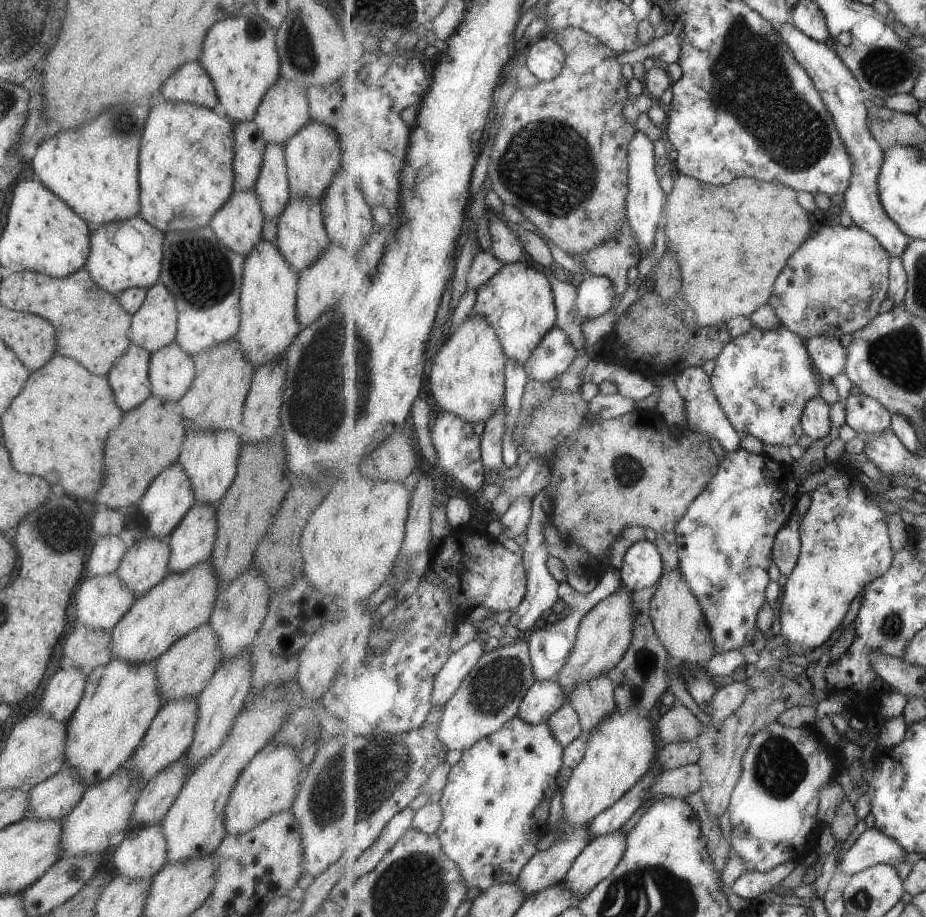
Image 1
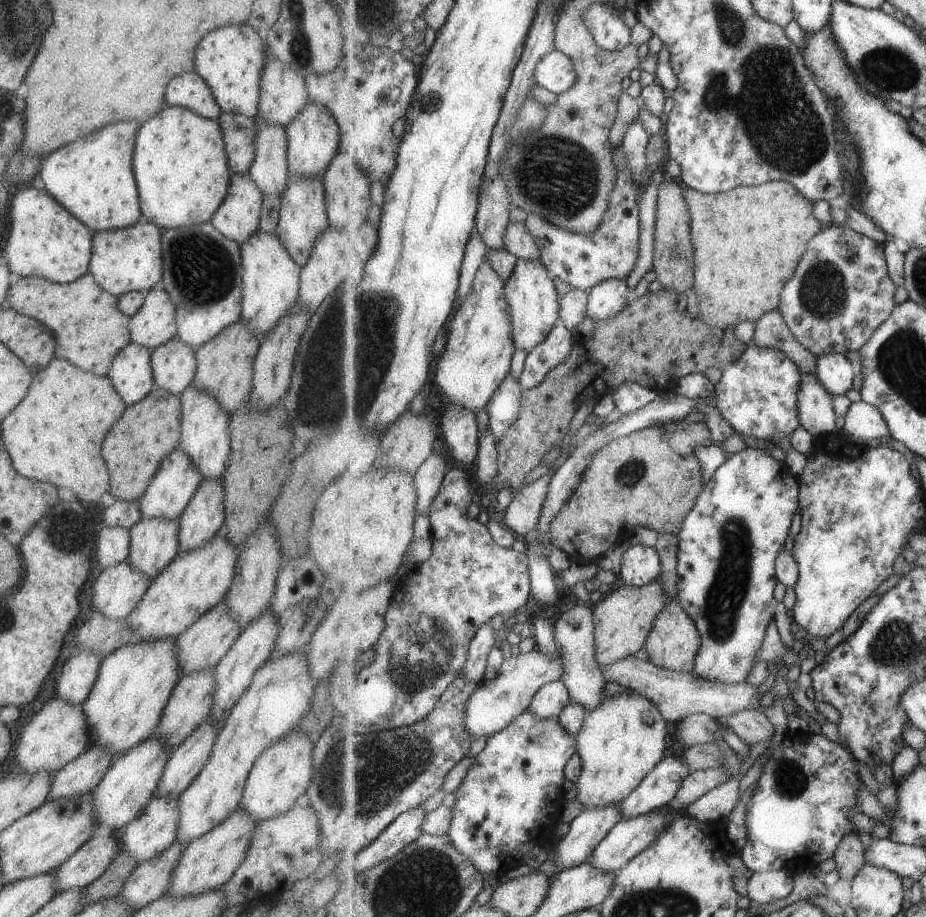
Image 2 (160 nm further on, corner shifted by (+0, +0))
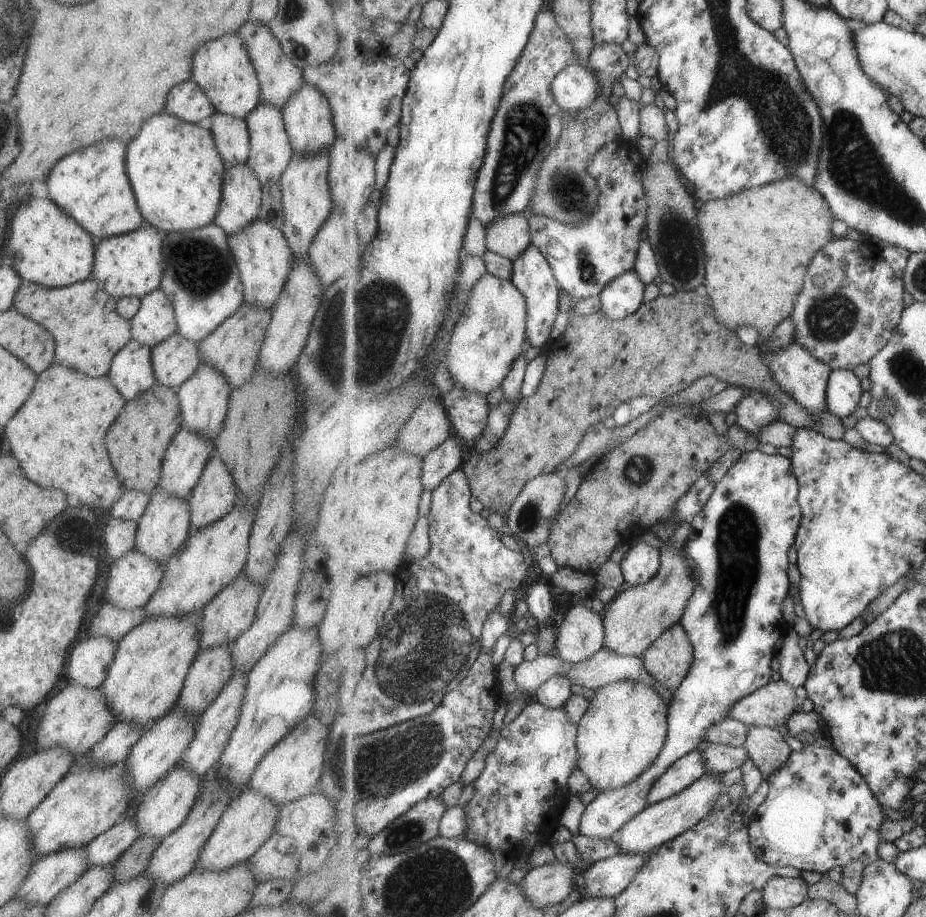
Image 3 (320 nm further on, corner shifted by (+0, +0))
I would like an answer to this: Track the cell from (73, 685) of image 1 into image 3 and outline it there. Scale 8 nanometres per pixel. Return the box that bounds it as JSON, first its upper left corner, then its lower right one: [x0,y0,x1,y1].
[67,635,116,689]

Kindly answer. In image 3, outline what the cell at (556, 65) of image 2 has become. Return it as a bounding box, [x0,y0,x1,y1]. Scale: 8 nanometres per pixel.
[551,65,599,112]

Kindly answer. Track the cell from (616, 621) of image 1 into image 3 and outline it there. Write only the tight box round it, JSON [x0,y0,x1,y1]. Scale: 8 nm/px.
[603,545,695,657]

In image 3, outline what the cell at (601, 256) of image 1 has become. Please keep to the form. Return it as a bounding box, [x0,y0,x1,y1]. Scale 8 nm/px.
[529,140,648,300]

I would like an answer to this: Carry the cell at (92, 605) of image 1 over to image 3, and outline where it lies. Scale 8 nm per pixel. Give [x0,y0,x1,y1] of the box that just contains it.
[104,548,163,609]

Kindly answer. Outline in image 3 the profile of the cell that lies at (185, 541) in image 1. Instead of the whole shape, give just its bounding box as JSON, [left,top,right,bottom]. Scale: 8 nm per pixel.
[186,453,238,530]

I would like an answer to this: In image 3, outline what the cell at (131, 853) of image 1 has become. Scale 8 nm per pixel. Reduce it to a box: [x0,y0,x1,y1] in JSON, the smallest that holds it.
[135,764,201,837]

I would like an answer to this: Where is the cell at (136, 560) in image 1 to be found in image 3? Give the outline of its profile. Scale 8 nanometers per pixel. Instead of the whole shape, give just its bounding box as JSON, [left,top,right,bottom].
[134,490,191,569]

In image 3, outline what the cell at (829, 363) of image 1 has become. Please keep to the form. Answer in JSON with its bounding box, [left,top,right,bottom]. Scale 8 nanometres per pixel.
[826,370,863,417]

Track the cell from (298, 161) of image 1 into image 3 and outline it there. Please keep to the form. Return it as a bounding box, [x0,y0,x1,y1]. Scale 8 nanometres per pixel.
[280,83,336,155]

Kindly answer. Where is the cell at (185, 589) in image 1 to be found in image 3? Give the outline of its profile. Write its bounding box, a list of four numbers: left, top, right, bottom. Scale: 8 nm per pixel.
[144,501,255,617]

